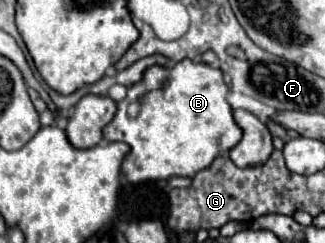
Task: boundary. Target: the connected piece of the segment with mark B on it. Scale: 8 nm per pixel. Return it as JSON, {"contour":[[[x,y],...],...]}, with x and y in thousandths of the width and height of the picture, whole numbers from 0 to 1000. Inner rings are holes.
{"contour":[[[563,243],[538,259],[538,276],[477,267],[452,284],[446,317],[397,358],[391,399],[360,424],[360,473],[317,531],[323,580],[378,580],[403,605],[372,679],[378,728],[403,753],[600,728],[618,695],[643,687],[680,621],[729,597],[742,531],[717,498],[698,374],[705,358],[686,300],[631,259]],[[422,399],[434,399],[434,465],[422,490],[397,490],[385,440]]]}

